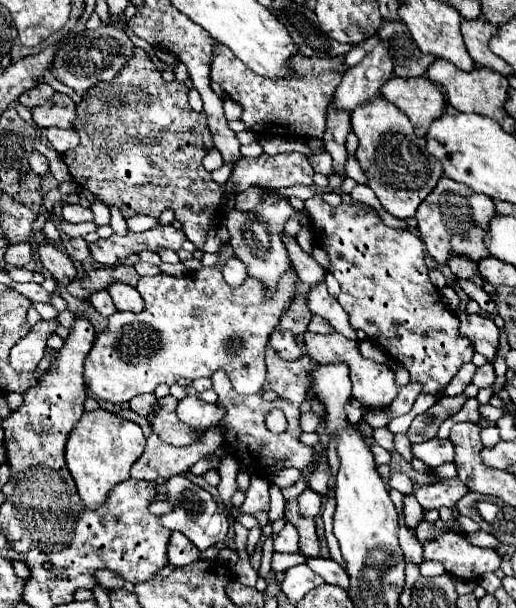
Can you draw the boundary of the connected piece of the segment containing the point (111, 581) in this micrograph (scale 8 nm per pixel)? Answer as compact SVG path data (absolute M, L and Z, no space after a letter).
M109 569L97 571L95 579L97 579L97 583L99 583L101 587L105 587L105 589L121 589L123 583L125 583L125 579L121 579L121 575L115 575L115 573L109 571Z

